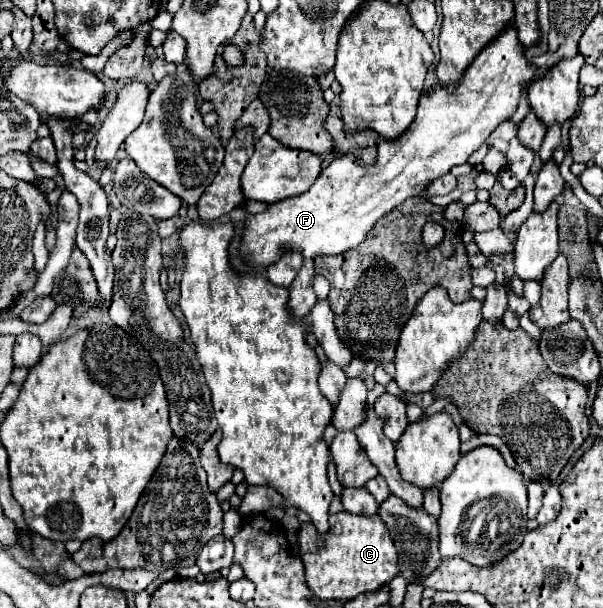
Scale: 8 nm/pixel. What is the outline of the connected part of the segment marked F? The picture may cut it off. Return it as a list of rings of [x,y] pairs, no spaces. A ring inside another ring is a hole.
[[[510,25],[504,33],[498,35],[496,41],[492,41],[484,51],[474,59],[474,63],[466,69],[464,79],[460,79],[458,87],[442,87],[434,85],[432,91],[424,93],[418,103],[418,115],[408,127],[408,131],[394,139],[378,139],[378,159],[370,167],[362,167],[354,163],[354,155],[342,155],[336,157],[328,167],[324,167],[314,181],[314,185],[296,197],[288,197],[284,201],[268,205],[264,213],[250,215],[244,221],[244,231],[240,239],[240,253],[244,261],[252,267],[268,267],[274,263],[282,253],[286,251],[298,251],[306,259],[314,259],[318,255],[340,255],[348,249],[358,247],[366,233],[372,229],[372,225],[386,213],[390,213],[394,207],[404,203],[410,197],[424,195],[424,187],[432,183],[432,179],[438,179],[440,175],[446,175],[454,165],[462,165],[468,161],[468,157],[488,139],[488,135],[506,121],[518,107],[520,91],[524,83],[532,83],[534,67],[528,65],[524,57],[524,47],[520,45],[516,37],[516,29]]]

